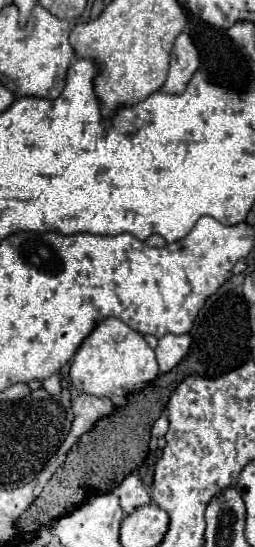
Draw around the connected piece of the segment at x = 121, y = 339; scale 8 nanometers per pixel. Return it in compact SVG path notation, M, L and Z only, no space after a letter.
M116 317L102 319L94 325L90 335L80 343L70 365L70 383L82 393L96 397L126 397L128 393L140 391L142 387L152 383L156 377L158 363L154 351L138 331L130 329Z

